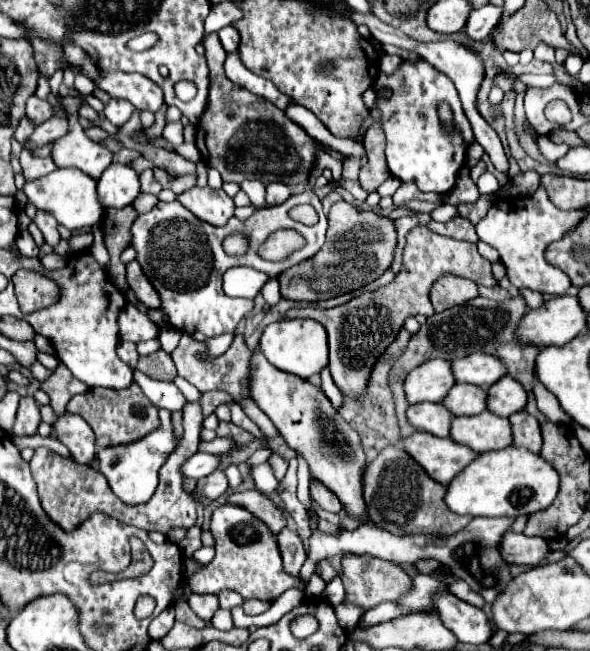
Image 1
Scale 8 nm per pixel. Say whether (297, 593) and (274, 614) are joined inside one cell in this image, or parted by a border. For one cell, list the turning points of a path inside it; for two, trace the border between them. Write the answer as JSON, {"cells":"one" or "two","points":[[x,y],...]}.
{"cells":"one","points":[[285,603]]}

